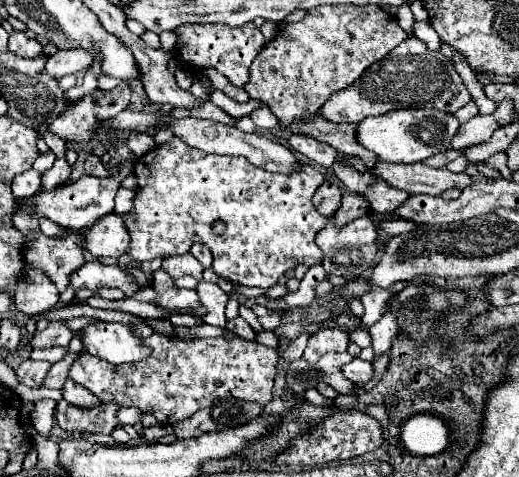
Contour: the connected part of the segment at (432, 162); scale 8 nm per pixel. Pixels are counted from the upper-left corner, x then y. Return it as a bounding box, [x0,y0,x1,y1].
[422,149,462,167]

